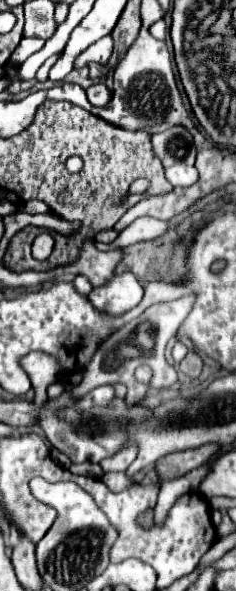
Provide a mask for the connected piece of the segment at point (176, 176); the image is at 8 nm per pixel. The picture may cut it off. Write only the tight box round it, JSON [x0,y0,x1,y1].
[166,165,198,187]

